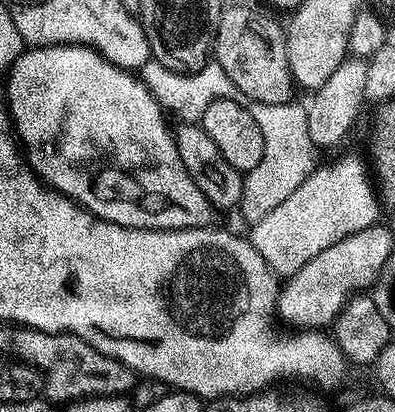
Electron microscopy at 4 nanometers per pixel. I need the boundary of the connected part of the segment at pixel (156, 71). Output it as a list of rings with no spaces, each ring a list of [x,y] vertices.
[[[150,59],[139,69],[139,78],[164,112],[177,115],[177,119],[182,122],[200,122],[205,109],[215,99],[229,99],[246,106],[250,116],[258,124],[263,139],[260,164],[246,172],[243,178],[239,213],[242,213],[246,224],[261,221],[266,213],[271,213],[281,205],[281,202],[285,201],[318,166],[318,152],[309,136],[306,108],[297,105],[298,102],[295,101],[272,105],[248,99],[216,61],[209,61],[201,70],[183,75]]]

